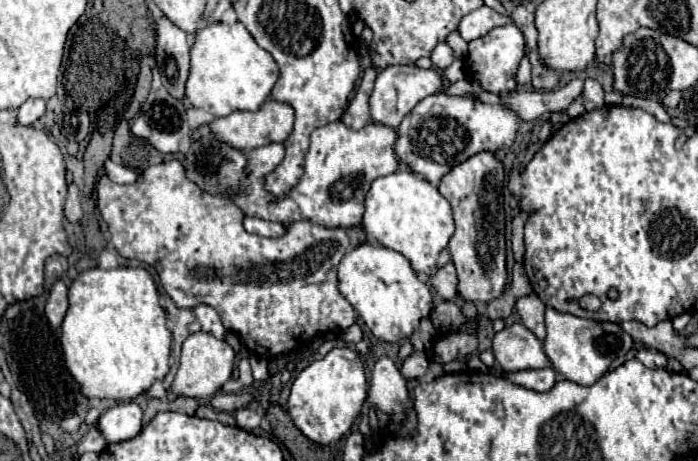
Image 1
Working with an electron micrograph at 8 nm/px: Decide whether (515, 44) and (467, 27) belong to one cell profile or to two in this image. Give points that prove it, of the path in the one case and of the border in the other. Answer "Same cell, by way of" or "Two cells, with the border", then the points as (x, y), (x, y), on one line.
Two cells, with the border (468, 42), (484, 37), (495, 27), (502, 27), (512, 22)

